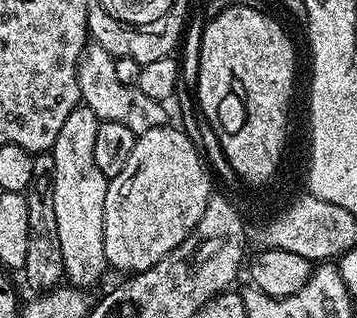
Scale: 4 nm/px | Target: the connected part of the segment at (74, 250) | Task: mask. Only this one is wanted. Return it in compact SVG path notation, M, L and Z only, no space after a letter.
M77 106L65 125L57 133L57 141L50 154L55 162L55 182L53 189L53 210L57 213L57 237L61 237L61 257L63 274L70 286L80 289L91 289L91 286L108 270L103 244L103 210L105 193L109 181L97 169L93 161L93 144L97 138L100 119L93 109Z

